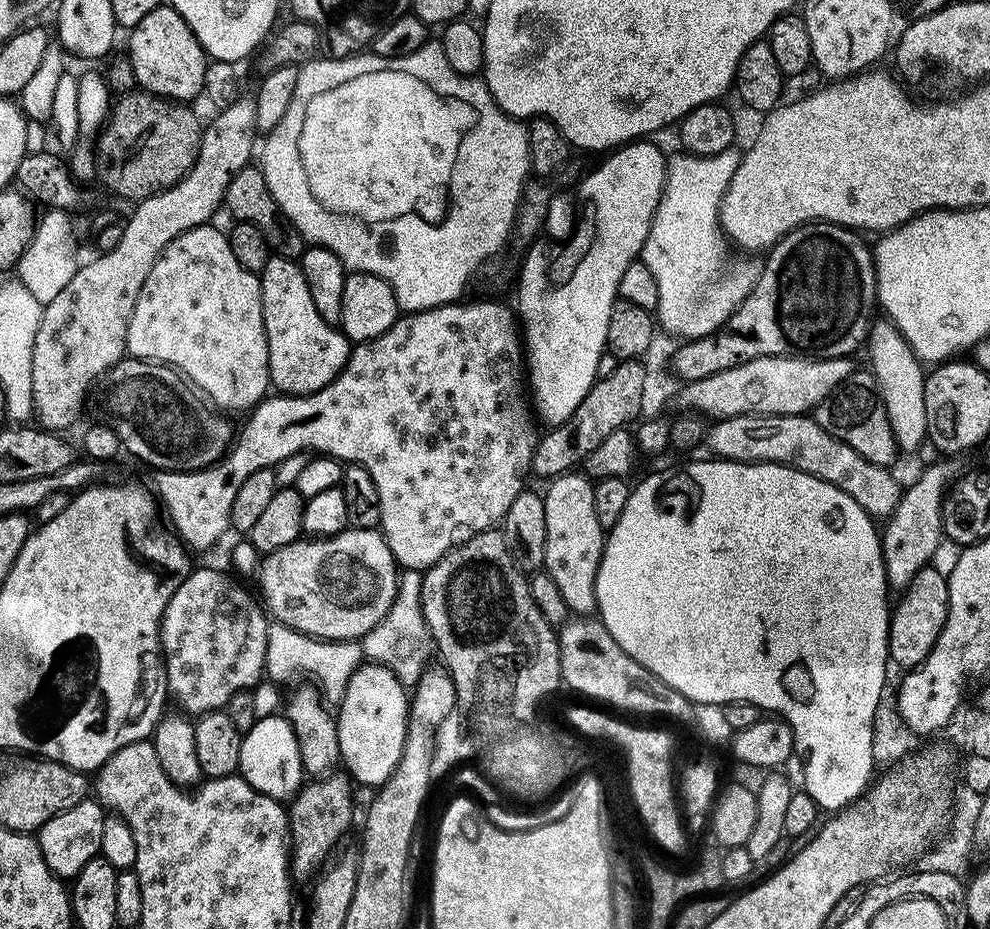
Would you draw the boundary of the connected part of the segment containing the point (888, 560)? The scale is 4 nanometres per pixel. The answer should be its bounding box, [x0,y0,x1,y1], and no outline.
[881,458,964,592]

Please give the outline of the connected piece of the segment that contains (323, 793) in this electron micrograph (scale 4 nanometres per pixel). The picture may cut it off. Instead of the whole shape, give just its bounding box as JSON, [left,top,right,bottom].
[287,774,354,881]

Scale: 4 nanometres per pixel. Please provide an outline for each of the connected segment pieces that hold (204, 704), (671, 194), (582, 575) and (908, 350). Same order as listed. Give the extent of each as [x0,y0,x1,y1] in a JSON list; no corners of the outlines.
[[161,567,270,716],[642,150,761,338],[542,470,606,617],[866,318,928,453]]

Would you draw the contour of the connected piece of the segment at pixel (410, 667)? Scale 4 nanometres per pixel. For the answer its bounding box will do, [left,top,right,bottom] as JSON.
[360,569,430,688]

